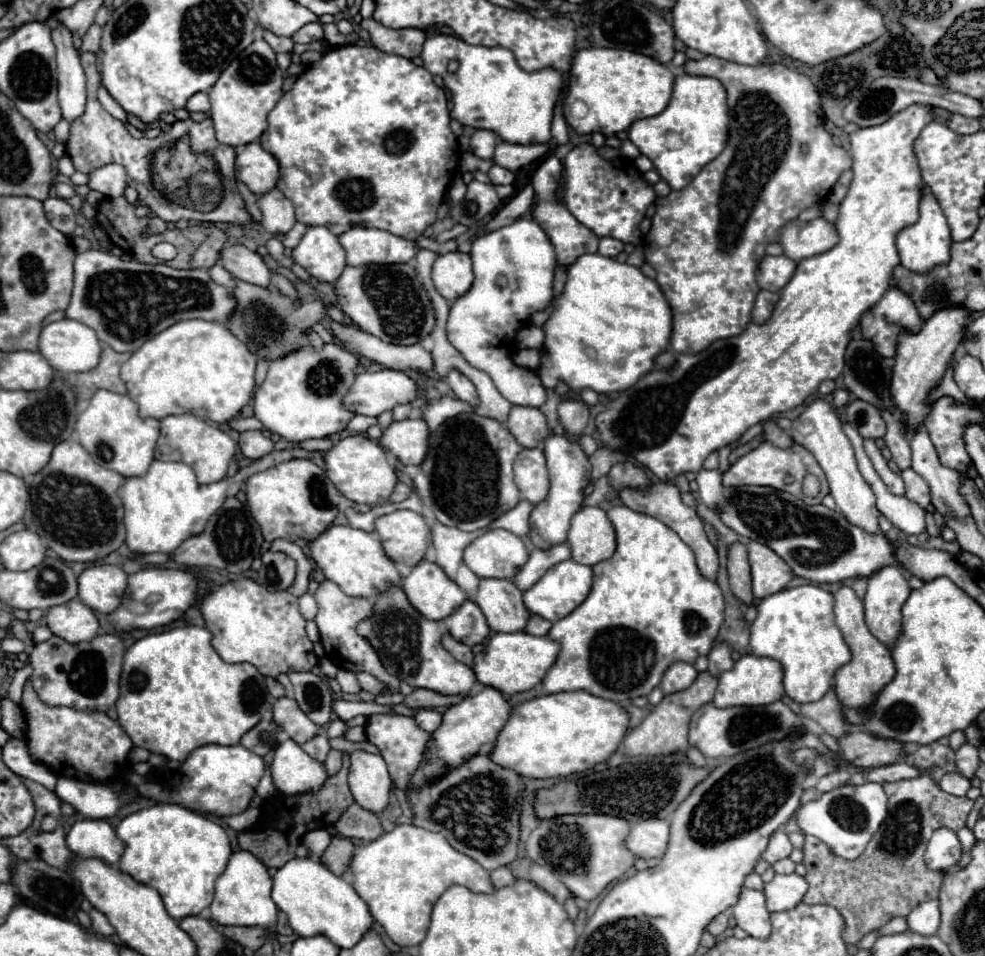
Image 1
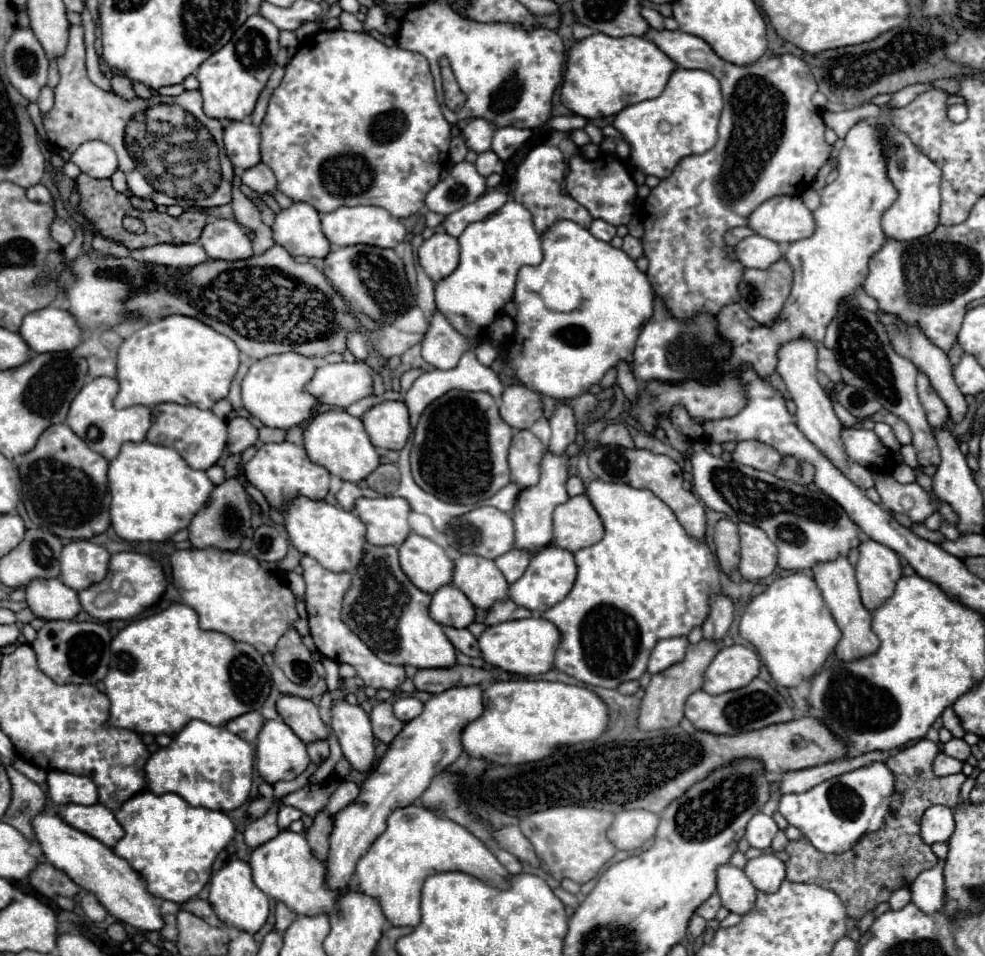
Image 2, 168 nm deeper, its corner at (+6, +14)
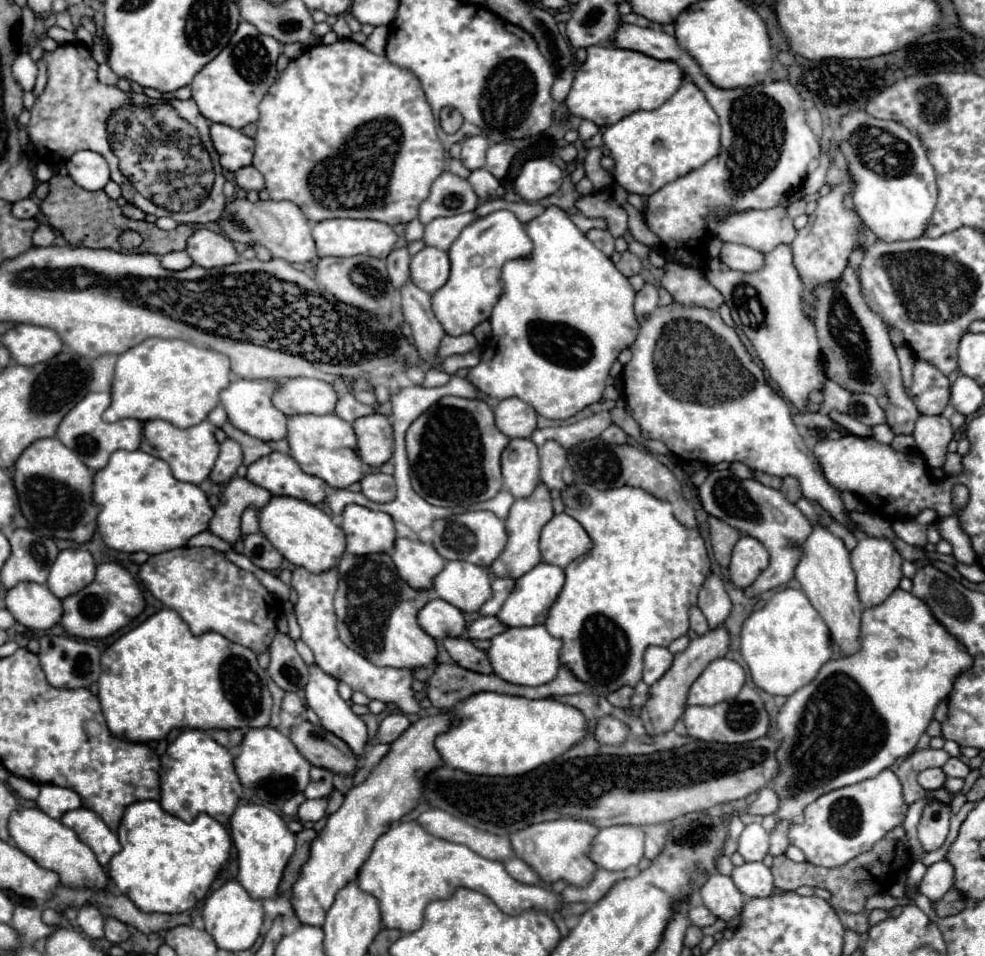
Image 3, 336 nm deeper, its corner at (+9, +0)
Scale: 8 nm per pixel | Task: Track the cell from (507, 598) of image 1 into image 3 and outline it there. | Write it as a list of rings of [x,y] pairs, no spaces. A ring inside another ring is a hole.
[[[449,561],[433,579],[433,589],[443,601],[467,613],[479,611],[493,595],[489,573],[467,561]]]

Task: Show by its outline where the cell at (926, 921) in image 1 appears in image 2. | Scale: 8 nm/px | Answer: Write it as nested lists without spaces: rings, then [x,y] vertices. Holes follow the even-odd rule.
[[[940,859],[932,869],[926,869],[910,885],[912,903],[918,905],[924,913],[934,913],[944,907],[944,861]]]

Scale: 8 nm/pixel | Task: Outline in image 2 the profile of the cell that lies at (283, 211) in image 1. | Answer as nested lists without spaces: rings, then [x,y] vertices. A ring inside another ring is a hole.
[[[258,163],[252,169],[246,169],[242,173],[242,183],[248,185],[250,189],[254,189],[256,193],[272,195],[276,191],[276,177],[274,177],[272,169],[264,163]]]

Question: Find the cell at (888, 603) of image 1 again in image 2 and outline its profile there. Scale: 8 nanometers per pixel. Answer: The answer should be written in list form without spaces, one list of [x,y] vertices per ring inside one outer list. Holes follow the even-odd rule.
[[[864,539],[858,549],[860,559],[856,563],[856,579],[862,603],[868,611],[874,611],[894,593],[894,587],[902,577],[900,559],[896,551],[872,539]]]

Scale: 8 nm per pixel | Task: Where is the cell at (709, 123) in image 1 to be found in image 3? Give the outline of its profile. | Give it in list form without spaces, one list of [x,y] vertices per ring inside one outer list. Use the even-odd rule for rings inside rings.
[[[683,83],[677,93],[655,111],[635,111],[603,133],[603,143],[615,159],[615,183],[629,193],[653,195],[673,179],[705,165],[719,151],[719,117],[709,105],[705,93]],[[647,167],[649,179],[639,179],[637,169]]]

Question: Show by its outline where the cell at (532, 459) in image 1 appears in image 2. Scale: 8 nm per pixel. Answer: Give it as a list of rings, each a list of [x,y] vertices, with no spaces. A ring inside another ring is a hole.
[[[526,429],[516,431],[508,453],[510,479],[522,489],[536,485],[540,477],[542,457],[544,457],[544,443]]]

